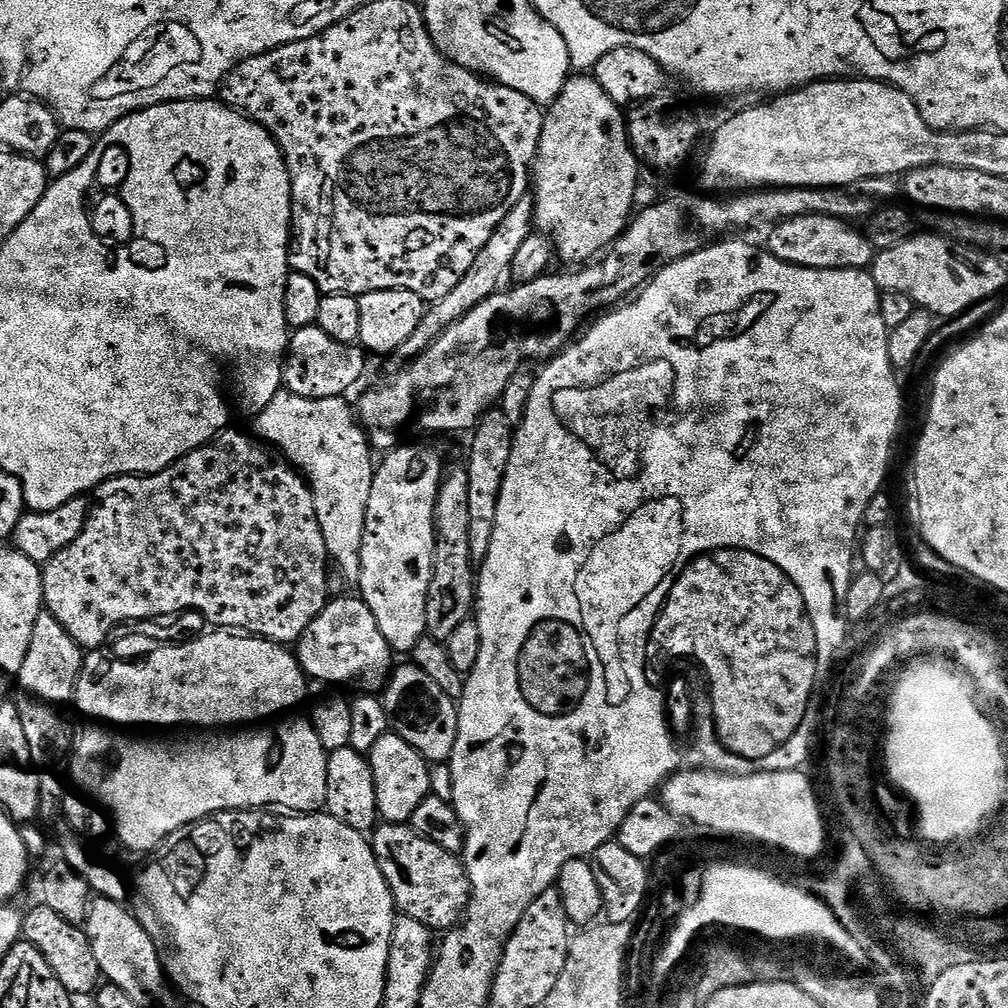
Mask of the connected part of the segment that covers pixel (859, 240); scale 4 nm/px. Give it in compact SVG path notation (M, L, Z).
M799 216L773 224L767 233L767 251L787 264L814 270L871 269L874 249L867 235L855 223L833 216Z

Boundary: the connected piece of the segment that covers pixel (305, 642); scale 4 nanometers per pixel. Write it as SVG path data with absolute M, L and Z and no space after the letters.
M356 594L329 599L318 618L314 618L301 634L299 648L298 659L305 677L329 686L353 684L360 688L356 690L380 690L388 683L394 668L392 647L386 642L382 630L378 630L370 606L366 606L366 602Z

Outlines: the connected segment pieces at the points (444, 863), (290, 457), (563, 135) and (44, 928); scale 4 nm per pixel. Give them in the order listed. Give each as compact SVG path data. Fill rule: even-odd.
M381 823L371 833L370 843L378 870L382 870L382 878L386 878L396 907L403 915L422 922L422 926L436 934L447 933L459 925L468 909L472 887L463 859L457 853L442 850L442 846L418 835L408 824Z
M281 390L268 405L255 413L256 432L265 445L271 446L308 482L326 538L328 559L340 572L359 577L362 558L362 534L366 526L366 506L374 475L374 449L357 413L344 396L302 398Z
M572 74L564 84L564 89L558 94L558 98L553 104L547 105L544 113L544 125L542 126L542 138L536 151L536 162L534 165L534 203L536 206L535 227L541 233L547 235L552 241L552 246L557 257L565 260L565 265L579 266L585 262L591 262L607 250L610 245L617 240L628 227L633 215L636 204L636 187L640 184L640 172L642 165L636 159L636 151L632 149L632 144L628 140L628 121L626 112L621 105L615 104L602 90L602 86L597 82L595 75L592 74Z
M43 906L35 907L24 912L23 939L30 946L34 946L38 954L42 954L42 958L46 960L46 966L50 966L50 970L54 972L54 978L62 982L69 996L79 998L79 996L89 995L88 997L91 997L97 991L102 977L83 927L66 922L66 918L54 914L54 910Z

